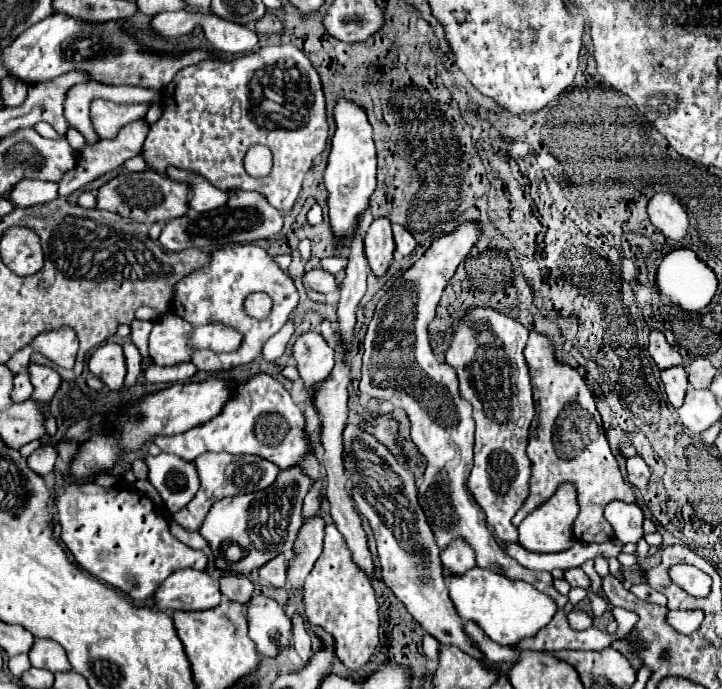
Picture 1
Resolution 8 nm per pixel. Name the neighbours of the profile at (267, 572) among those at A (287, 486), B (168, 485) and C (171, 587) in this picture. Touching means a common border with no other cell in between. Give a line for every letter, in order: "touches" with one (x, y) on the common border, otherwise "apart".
A: touches (268, 560)
B: apart
C: apart

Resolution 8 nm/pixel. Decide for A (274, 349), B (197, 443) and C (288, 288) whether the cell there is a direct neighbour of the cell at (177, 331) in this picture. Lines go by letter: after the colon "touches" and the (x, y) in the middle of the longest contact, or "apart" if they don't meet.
A: apart
B: apart
C: touches (208, 324)

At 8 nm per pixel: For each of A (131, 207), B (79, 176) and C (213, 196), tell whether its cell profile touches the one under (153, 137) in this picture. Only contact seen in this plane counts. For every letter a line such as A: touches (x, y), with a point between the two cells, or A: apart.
A: touches (157, 172)
B: touches (144, 140)
C: touches (198, 173)

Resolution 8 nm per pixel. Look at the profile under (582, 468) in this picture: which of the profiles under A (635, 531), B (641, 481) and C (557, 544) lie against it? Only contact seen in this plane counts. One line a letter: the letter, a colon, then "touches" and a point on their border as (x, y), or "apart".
A: touches (607, 519)
B: touches (629, 483)
C: touches (552, 497)

